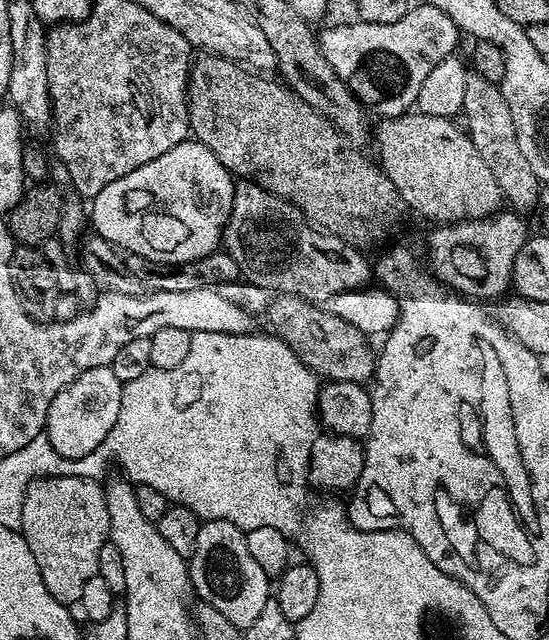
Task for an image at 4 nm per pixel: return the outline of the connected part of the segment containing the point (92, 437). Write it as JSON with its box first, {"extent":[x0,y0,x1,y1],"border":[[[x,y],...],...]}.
{"extent":[45,366,124,458],"border":[[[102,366],[85,371],[81,376],[74,378],[65,389],[57,392],[57,396],[53,396],[53,404],[49,404],[45,427],[46,436],[52,442],[53,448],[61,456],[69,458],[85,457],[89,453],[98,451],[106,443],[107,437],[111,435],[111,430],[117,424],[117,412],[121,412],[123,387],[124,383],[119,382],[117,376],[113,376],[111,367]]]}

